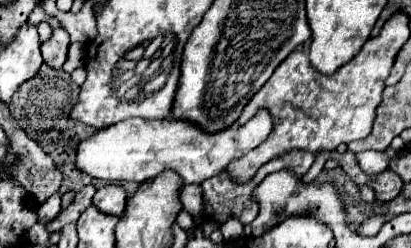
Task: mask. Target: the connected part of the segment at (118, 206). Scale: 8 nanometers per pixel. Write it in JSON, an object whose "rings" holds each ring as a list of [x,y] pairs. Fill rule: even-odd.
{"rings":[[[104,185],[96,191],[96,195],[92,199],[92,205],[106,215],[120,217],[124,213],[126,199],[128,199],[128,195],[120,185]]]}

